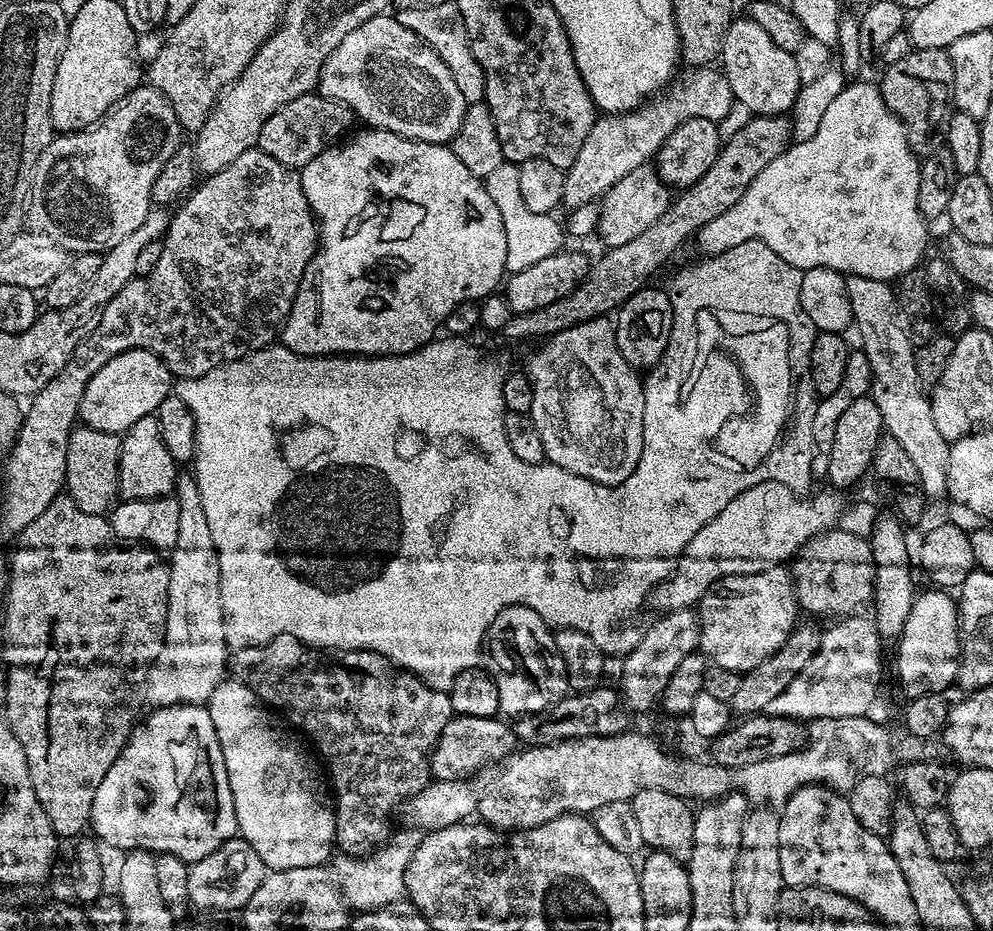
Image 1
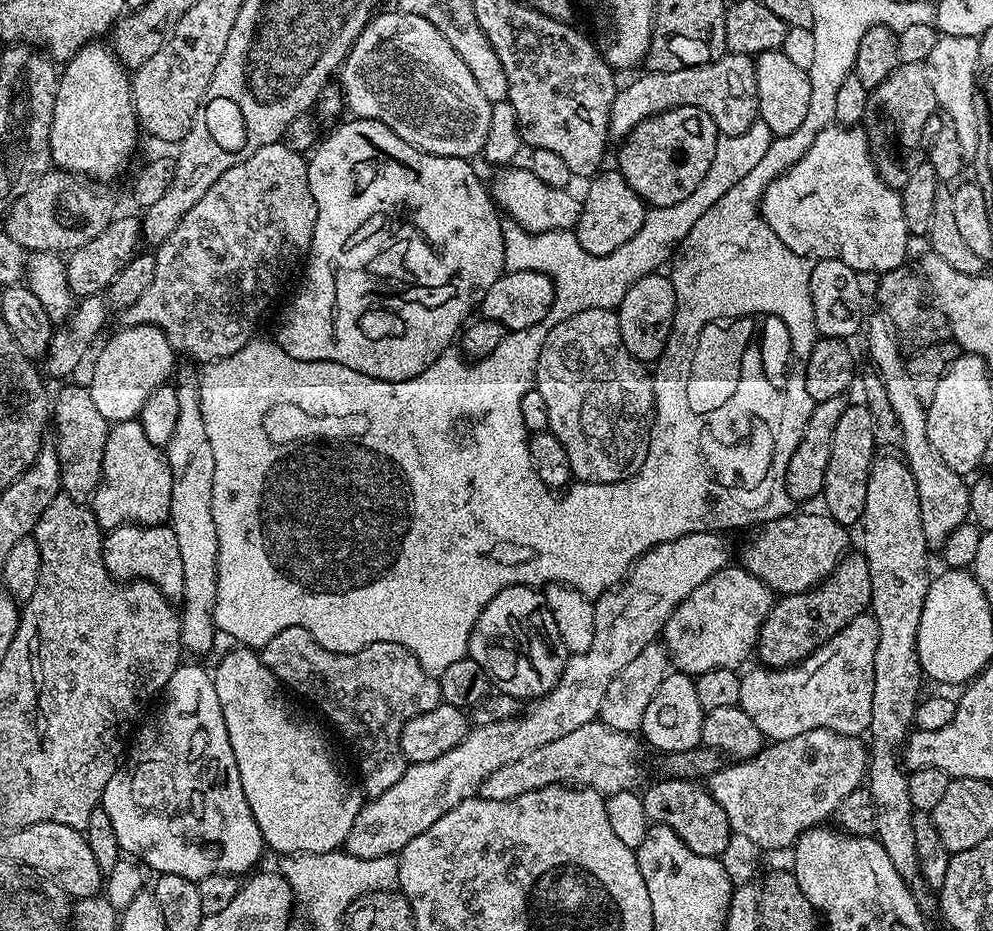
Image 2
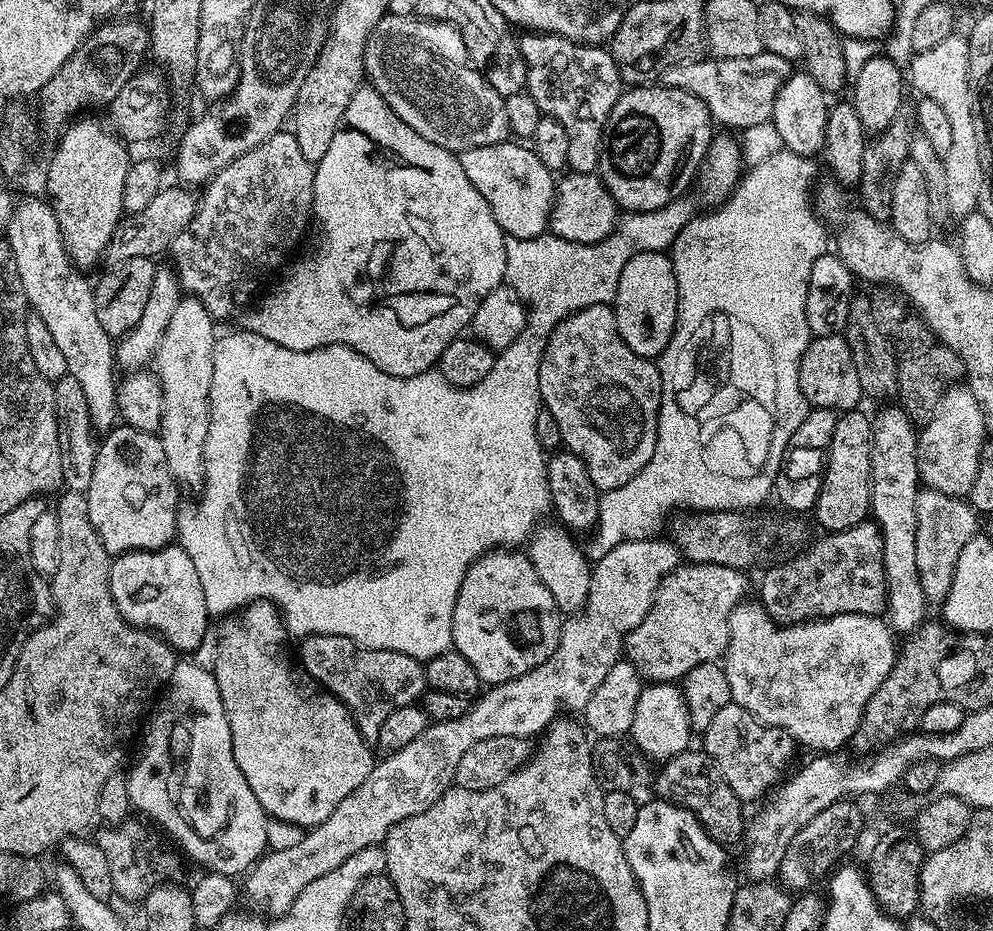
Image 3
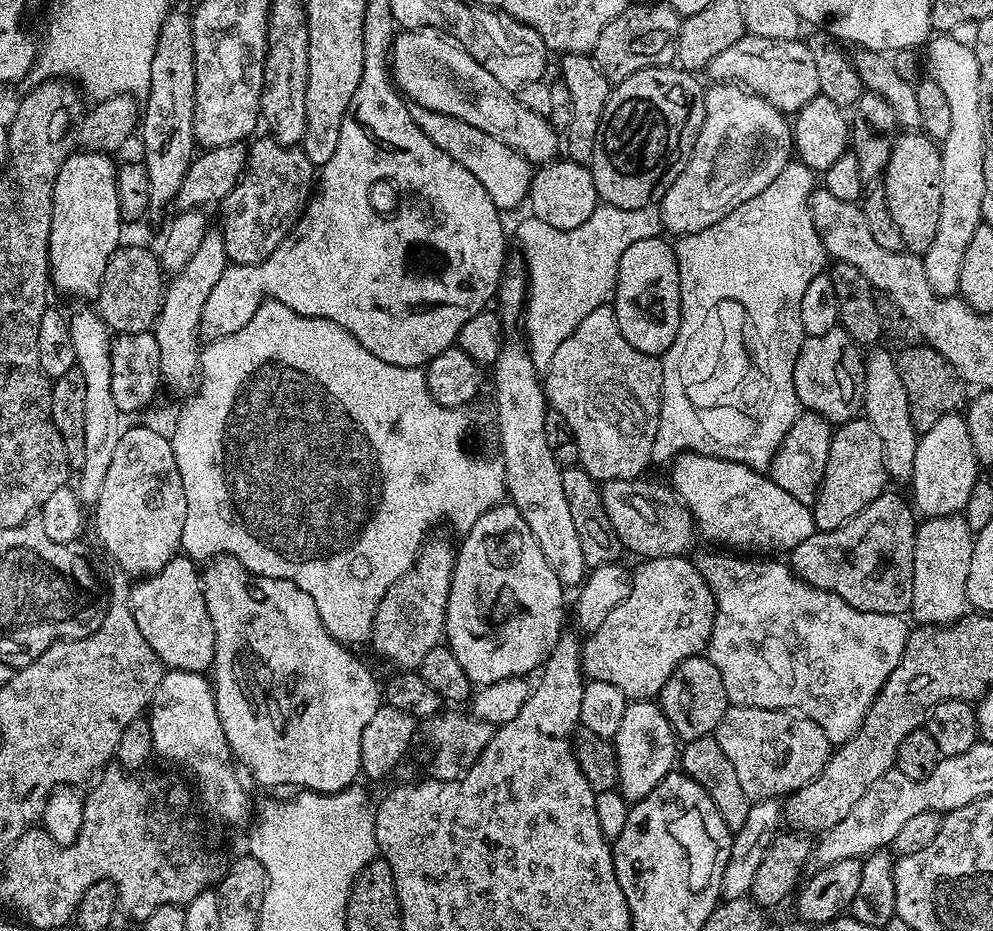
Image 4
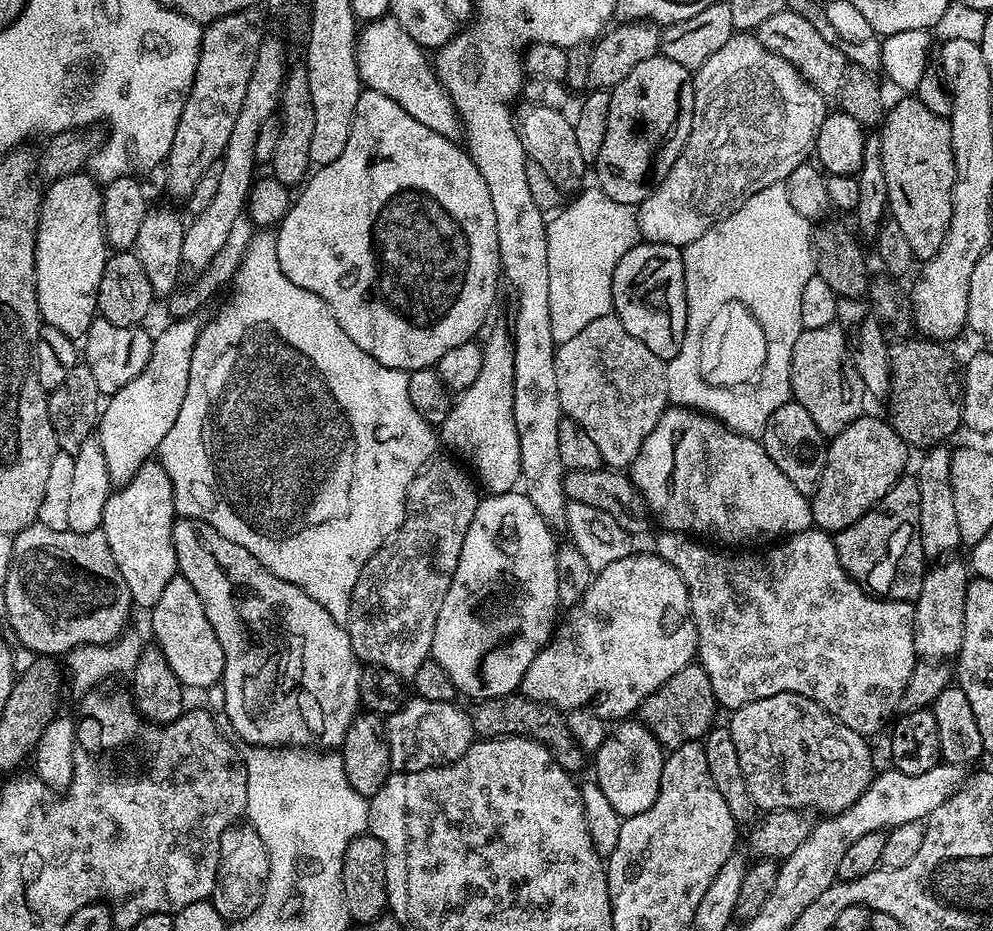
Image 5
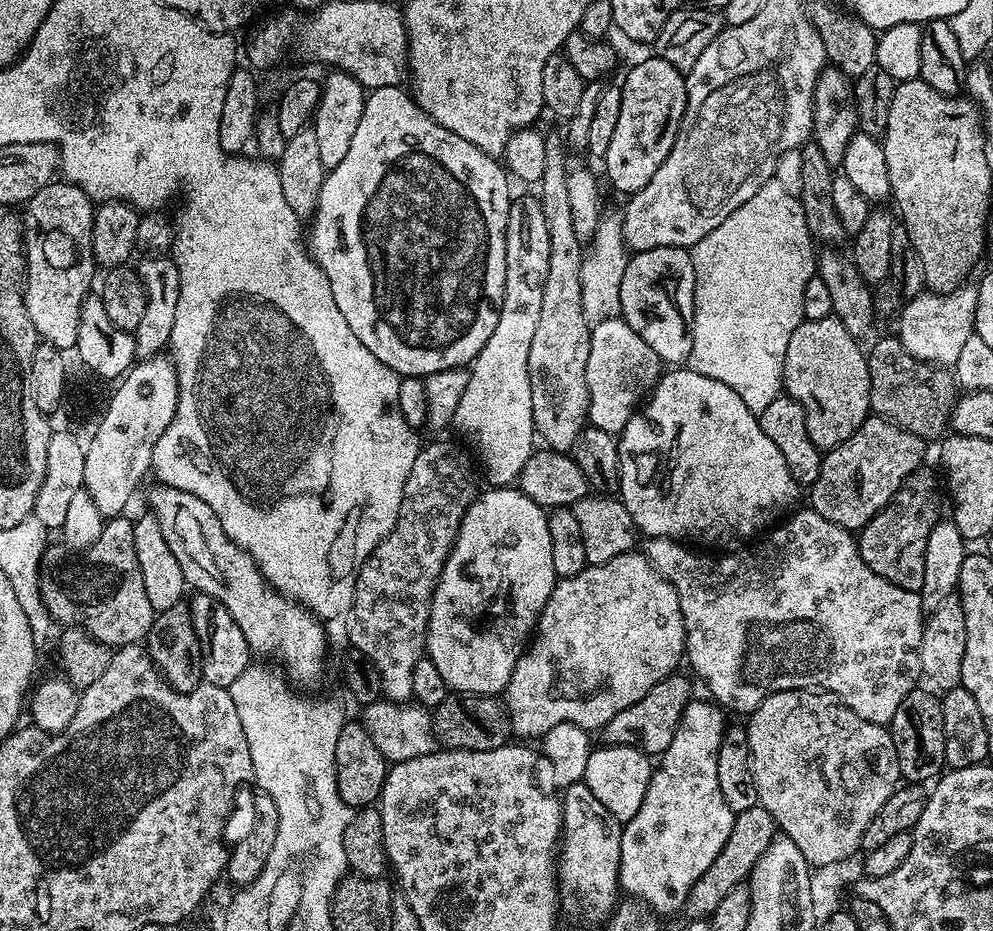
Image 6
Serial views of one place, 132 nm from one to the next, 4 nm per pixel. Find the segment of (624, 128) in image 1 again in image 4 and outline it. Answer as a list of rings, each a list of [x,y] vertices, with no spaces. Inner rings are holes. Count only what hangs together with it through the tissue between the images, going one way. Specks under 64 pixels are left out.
[[[745,34],[741,40],[734,42],[734,46],[730,46],[730,50],[722,50],[722,54],[718,54],[718,58],[714,58],[708,63],[706,69],[707,75],[710,74],[711,78],[716,82],[731,82],[734,84],[741,85],[748,89],[749,92],[755,92],[757,96],[760,96],[764,100],[769,100],[770,103],[777,108],[780,112],[785,114],[795,114],[799,112],[802,106],[806,106],[806,102],[810,102],[814,97],[821,95],[818,80],[818,71],[814,62],[814,54],[812,53],[811,47],[807,43],[803,44],[803,39],[797,38],[794,40],[771,40],[770,38],[758,38],[757,36],[751,34]]]

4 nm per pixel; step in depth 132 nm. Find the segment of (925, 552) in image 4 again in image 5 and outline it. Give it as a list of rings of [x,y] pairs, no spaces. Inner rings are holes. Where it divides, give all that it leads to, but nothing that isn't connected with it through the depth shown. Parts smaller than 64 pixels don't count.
[[[956,558],[941,559],[925,571],[922,590],[914,602],[914,646],[917,657],[926,660],[948,662],[959,657],[962,650],[962,638],[966,630],[966,590],[970,579],[970,568],[965,561],[963,564],[960,560],[952,559]]]

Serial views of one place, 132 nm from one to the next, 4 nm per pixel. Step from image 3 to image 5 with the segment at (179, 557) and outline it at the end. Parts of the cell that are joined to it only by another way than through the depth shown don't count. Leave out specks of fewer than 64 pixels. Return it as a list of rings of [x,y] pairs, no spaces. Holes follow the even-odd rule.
[[[177,574],[170,578],[162,598],[150,609],[152,616],[152,632],[156,635],[155,647],[166,654],[166,662],[170,662],[170,670],[180,679],[185,689],[212,688],[224,678],[224,655],[222,642],[218,642],[218,634],[214,634],[214,626],[210,626],[210,618],[206,618],[206,610],[190,582]]]

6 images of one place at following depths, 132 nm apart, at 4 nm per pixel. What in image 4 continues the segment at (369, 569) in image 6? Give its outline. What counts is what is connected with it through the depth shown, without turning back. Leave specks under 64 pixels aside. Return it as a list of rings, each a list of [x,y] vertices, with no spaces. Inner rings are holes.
[[[435,536],[425,540],[411,570],[386,590],[374,614],[370,645],[382,659],[396,664],[392,666],[400,670],[419,669],[422,658],[426,658],[429,650],[437,648],[444,636],[444,619],[458,548],[446,537]]]

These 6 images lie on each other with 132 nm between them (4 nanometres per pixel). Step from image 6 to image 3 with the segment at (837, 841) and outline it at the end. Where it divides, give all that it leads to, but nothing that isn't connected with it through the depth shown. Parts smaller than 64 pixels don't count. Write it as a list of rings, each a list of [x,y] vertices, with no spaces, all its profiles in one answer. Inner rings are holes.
[[[734,703],[722,706],[722,710],[714,714],[710,726],[706,726],[702,734],[702,740],[702,751],[711,758],[712,767],[716,769],[719,779],[740,802],[756,800],[763,792],[772,787],[775,789],[781,783],[780,775],[787,770],[788,763],[792,760],[792,748],[794,749],[790,733],[762,723]]]

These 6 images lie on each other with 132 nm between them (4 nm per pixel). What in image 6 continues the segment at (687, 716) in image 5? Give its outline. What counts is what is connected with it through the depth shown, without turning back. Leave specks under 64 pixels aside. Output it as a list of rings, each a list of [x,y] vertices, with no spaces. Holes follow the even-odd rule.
[[[673,674],[662,678],[646,698],[638,698],[634,706],[626,706],[602,730],[604,744],[617,744],[618,746],[630,746],[640,752],[644,752],[650,758],[659,757],[660,753],[670,746],[670,741],[674,738],[674,730],[678,730],[678,722],[686,710],[686,706],[693,700],[692,684],[681,674]]]

